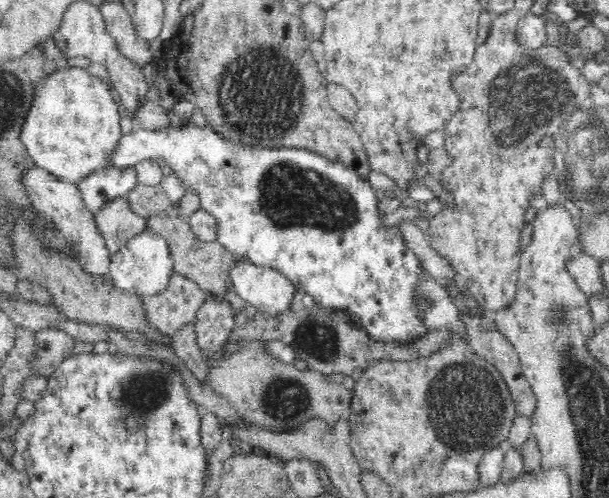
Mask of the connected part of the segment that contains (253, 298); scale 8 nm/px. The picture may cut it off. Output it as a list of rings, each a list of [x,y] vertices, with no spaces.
[[[239,259],[231,269],[231,282],[239,296],[265,314],[270,322],[294,304],[297,286],[279,270]]]

